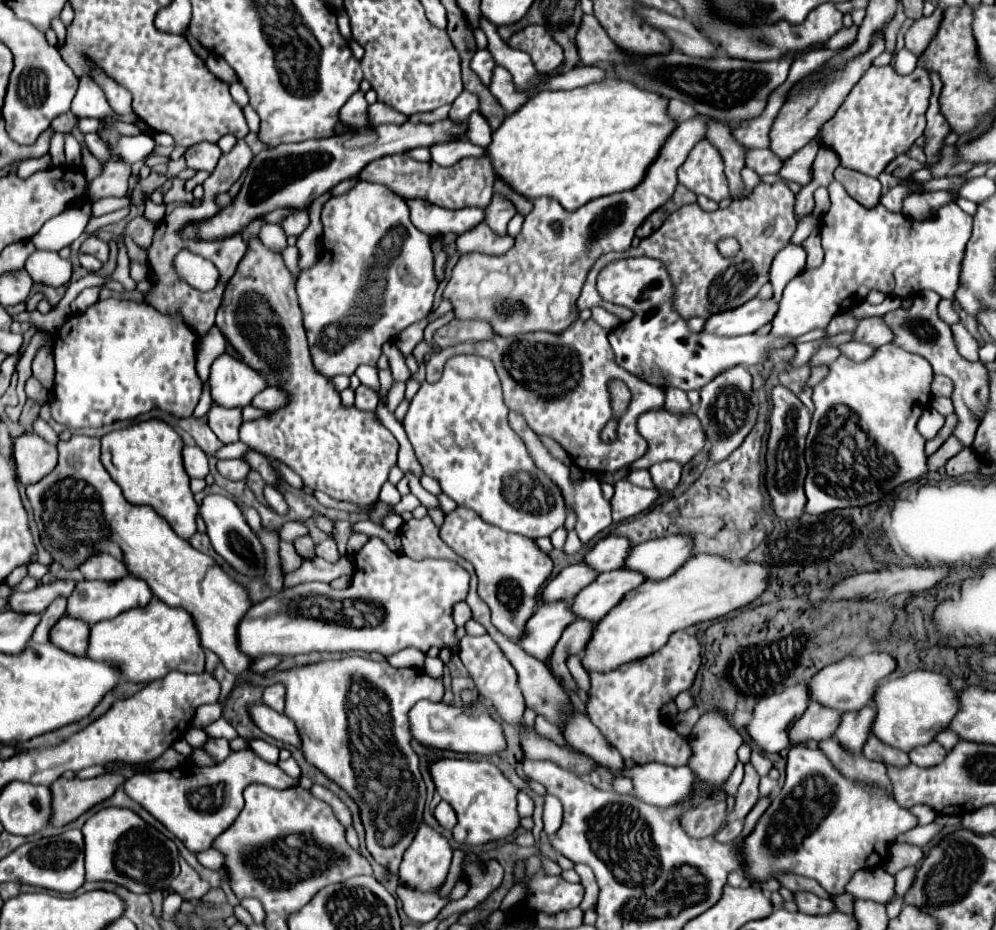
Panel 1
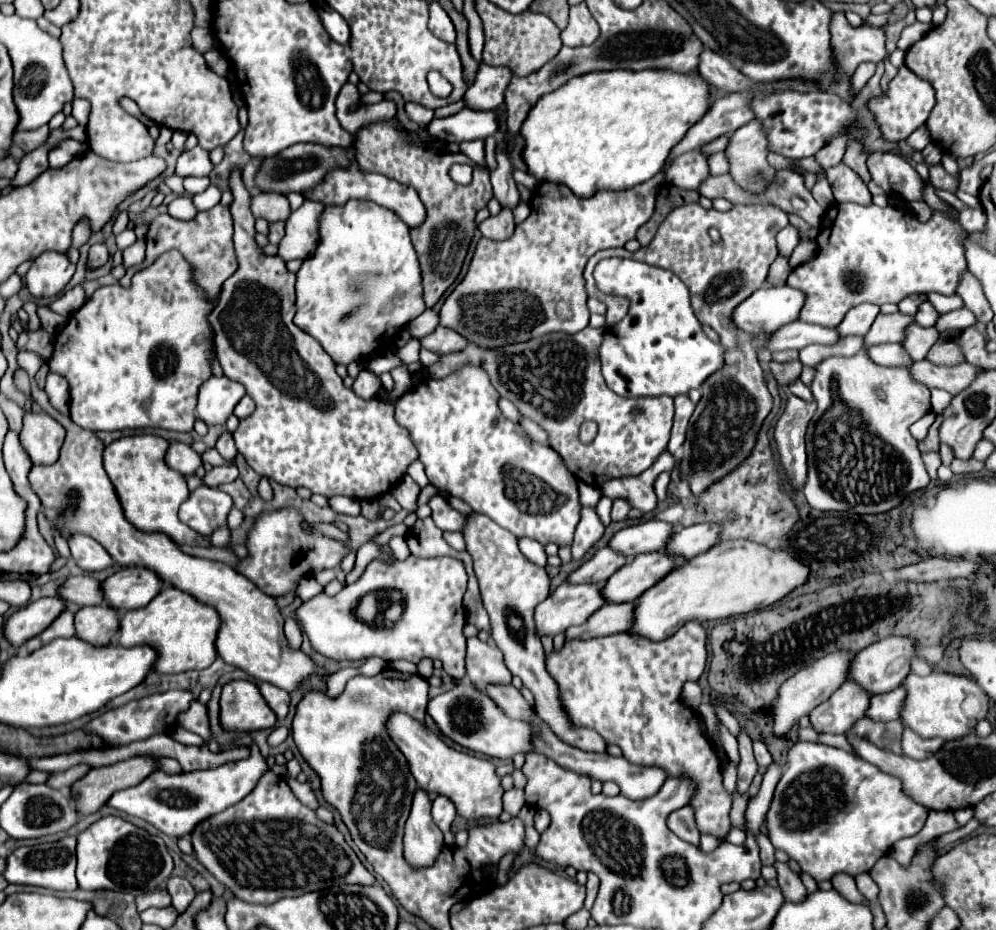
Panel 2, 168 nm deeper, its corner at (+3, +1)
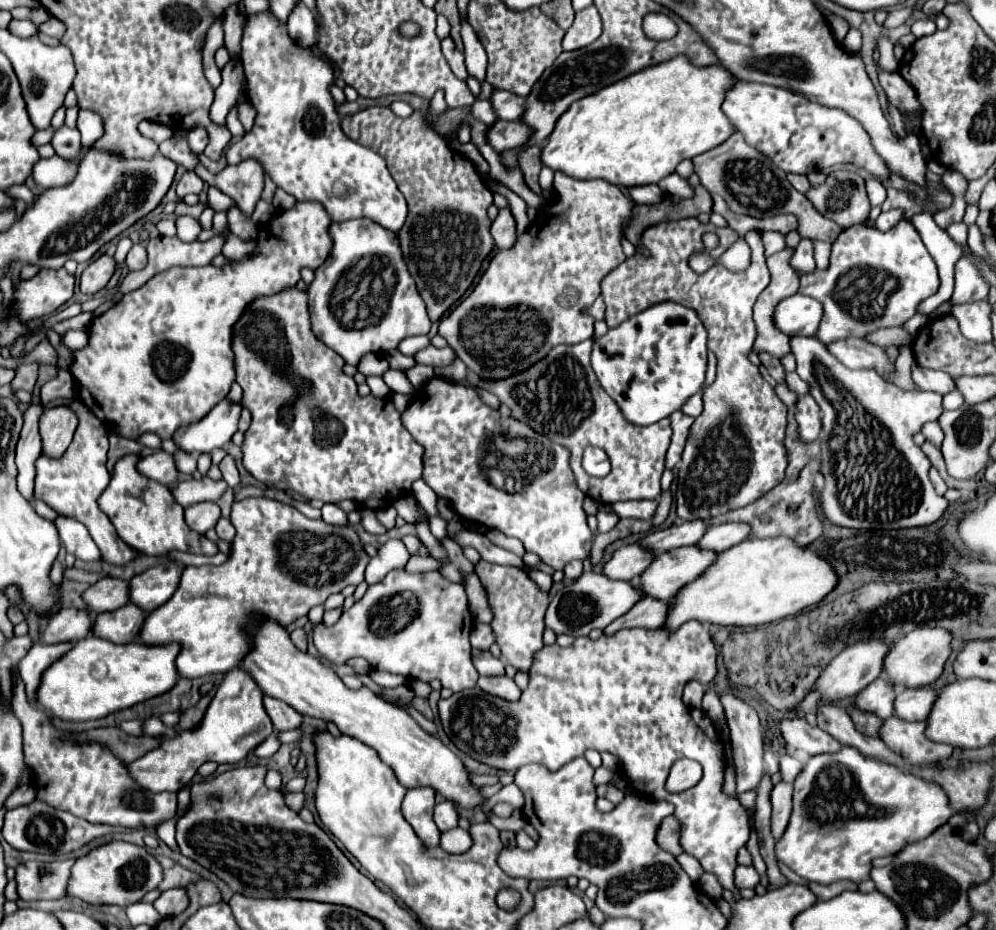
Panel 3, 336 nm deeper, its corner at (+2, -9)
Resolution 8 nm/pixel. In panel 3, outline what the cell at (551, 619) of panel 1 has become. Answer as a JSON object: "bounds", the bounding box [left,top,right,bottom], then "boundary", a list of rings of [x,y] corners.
{"bounds":[544,566,640,636],"boundary":[[[584,566],[582,576],[564,586],[550,602],[544,622],[546,628],[554,630],[556,634],[568,634],[568,636],[588,636],[594,628],[606,628],[612,620],[626,614],[638,600],[640,592],[632,586],[632,582],[620,582],[620,580],[608,580],[604,574],[594,574],[592,568]]]}

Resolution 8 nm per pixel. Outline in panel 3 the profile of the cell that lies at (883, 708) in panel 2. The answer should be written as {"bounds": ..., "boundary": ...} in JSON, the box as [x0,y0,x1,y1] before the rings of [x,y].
{"bounds":[894,688,936,722],"boundary":[[[932,688],[902,690],[896,694],[896,702],[894,702],[896,712],[894,714],[904,718],[906,722],[926,720],[934,700],[936,700],[936,690],[932,690]]]}

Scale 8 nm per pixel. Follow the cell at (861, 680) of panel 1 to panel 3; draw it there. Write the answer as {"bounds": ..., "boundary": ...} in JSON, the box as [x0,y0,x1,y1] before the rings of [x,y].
{"bounds":[882,628,952,688],"boundary":[[[918,628],[906,634],[890,648],[890,652],[884,658],[882,670],[888,676],[888,682],[892,682],[894,688],[920,688],[932,684],[942,674],[944,662],[952,652],[950,640],[952,636],[942,628]]]}

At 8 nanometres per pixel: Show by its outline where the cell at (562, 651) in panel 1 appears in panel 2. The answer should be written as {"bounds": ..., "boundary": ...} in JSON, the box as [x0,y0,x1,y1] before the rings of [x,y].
{"bounds":[567,602,635,638],"boundary":[[[609,602],[599,612],[595,612],[587,624],[581,626],[571,626],[567,630],[567,638],[595,638],[595,636],[609,636],[609,634],[619,634],[627,632],[631,624],[635,622],[633,614],[635,602]]]}

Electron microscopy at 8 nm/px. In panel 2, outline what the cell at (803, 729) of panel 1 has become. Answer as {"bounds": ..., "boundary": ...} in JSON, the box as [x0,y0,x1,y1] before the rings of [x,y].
{"bounds":[811,680,871,732],"boundary":[[[849,680],[829,700],[811,712],[811,726],[817,732],[847,732],[859,718],[865,716],[871,696],[871,692]]]}

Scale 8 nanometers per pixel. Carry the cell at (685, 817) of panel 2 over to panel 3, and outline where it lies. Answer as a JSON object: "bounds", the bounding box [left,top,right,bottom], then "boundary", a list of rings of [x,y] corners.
{"bounds":[656,816,684,856],"boundary":[[[668,816],[662,820],[658,834],[656,834],[656,842],[670,854],[678,856],[684,854],[682,846],[680,846],[680,822],[676,816]]]}

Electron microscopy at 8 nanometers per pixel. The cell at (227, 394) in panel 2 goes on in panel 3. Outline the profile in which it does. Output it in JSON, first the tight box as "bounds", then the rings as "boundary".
{"bounds":[174,398,240,452],"boundary":[[[224,398],[210,410],[210,414],[202,422],[192,424],[188,428],[180,428],[174,434],[174,442],[186,452],[210,452],[222,448],[238,430],[240,412],[240,402]]]}

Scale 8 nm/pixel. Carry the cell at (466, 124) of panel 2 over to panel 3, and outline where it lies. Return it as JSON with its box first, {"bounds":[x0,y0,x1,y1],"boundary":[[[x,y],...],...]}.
{"bounds":[486,120,528,152],"boundary":[[[498,120],[486,130],[486,140],[496,152],[504,152],[516,146],[522,146],[528,140],[528,126],[522,122],[506,122]]]}

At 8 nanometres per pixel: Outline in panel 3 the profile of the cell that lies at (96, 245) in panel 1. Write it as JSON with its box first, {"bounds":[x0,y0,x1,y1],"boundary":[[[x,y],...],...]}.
{"bounds":[80,254,116,294],"boundary":[[[102,254],[100,258],[96,258],[82,272],[82,276],[80,276],[80,290],[84,294],[94,294],[100,288],[104,288],[108,284],[108,280],[112,278],[112,274],[114,274],[114,266],[116,266],[116,262],[108,254]]]}

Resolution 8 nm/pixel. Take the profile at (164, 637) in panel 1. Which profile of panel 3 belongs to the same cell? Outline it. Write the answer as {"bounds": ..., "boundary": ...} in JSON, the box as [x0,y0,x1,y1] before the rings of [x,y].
{"bounds":[138,498,368,678],"boundary":[[[244,498],[232,506],[232,524],[236,528],[230,560],[220,566],[188,566],[180,576],[180,584],[174,596],[152,610],[138,634],[142,644],[180,644],[180,654],[176,656],[176,668],[182,678],[202,678],[208,674],[226,674],[236,668],[238,662],[248,652],[248,636],[242,632],[248,616],[258,612],[274,618],[280,626],[306,616],[316,604],[322,604],[330,594],[340,592],[344,586],[358,586],[364,580],[364,570],[368,566],[368,554],[362,548],[360,538],[348,526],[330,526],[324,520],[310,520],[300,514],[294,506],[288,506],[272,498]]]}

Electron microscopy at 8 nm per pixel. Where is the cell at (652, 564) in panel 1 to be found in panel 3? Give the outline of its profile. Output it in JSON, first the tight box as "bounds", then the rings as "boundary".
{"bounds":[696,522,750,554],"boundary":[[[728,522],[728,524],[720,524],[720,526],[710,526],[696,546],[702,550],[712,550],[712,552],[720,554],[720,552],[740,544],[742,540],[746,540],[748,534],[750,534],[750,526],[742,524],[742,522]]]}

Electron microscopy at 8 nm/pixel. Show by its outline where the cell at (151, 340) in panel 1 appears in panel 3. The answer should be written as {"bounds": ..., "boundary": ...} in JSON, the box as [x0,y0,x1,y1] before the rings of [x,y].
{"bounds":[68,202,332,440],"boundary":[[[296,202],[292,210],[284,210],[266,224],[260,224],[258,248],[252,258],[238,260],[224,268],[174,266],[172,270],[164,270],[150,278],[140,290],[122,296],[122,300],[90,322],[88,344],[82,350],[72,352],[74,358],[68,370],[80,384],[82,404],[108,424],[112,434],[130,440],[136,440],[146,432],[154,432],[162,440],[172,438],[180,426],[200,422],[212,406],[226,398],[230,384],[236,378],[230,348],[232,324],[254,298],[270,296],[286,286],[294,286],[300,280],[300,270],[304,266],[316,270],[326,260],[332,248],[328,236],[330,224],[330,216],[318,202]]]}

